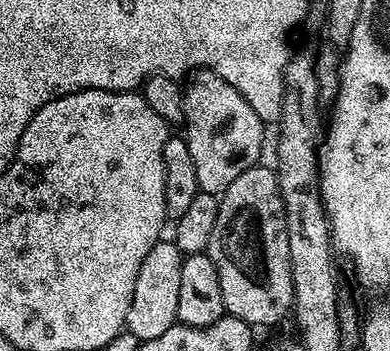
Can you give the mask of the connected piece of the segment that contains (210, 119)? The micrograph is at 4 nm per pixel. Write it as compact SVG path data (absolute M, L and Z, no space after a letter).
M198 70L192 73L189 82L183 88L183 135L195 161L195 178L199 178L200 191L220 197L227 186L243 174L243 170L254 167L260 161L257 159L261 156L261 143L265 140L267 128L259 114L255 114L251 102L247 102L247 98L243 98L243 94L239 94L227 78L219 78L217 72Z

